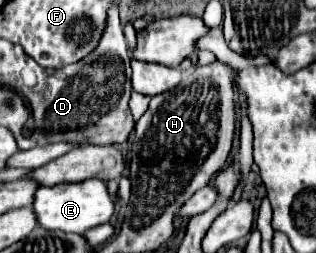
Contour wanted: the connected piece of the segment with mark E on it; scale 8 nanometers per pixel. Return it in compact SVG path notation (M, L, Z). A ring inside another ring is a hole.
M86 179L80 183L60 183L54 187L40 187L34 193L32 209L34 209L34 215L42 229L84 235L88 229L110 221L110 217L114 213L114 203L108 195L104 181Z

